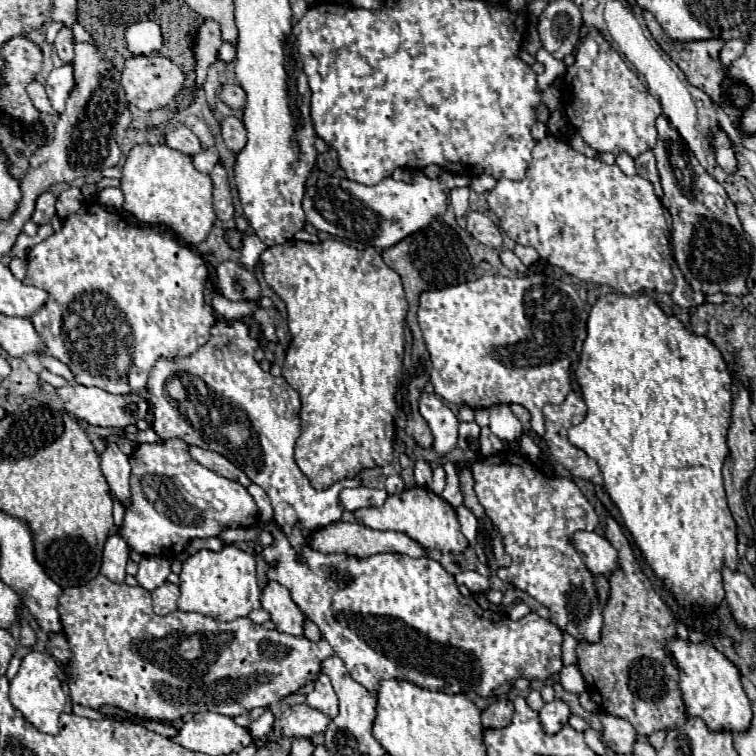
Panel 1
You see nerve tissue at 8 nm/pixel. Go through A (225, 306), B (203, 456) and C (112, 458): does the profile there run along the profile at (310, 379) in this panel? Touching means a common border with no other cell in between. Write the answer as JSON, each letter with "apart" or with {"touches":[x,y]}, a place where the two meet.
{"A":"apart","B":"apart","C":"apart"}

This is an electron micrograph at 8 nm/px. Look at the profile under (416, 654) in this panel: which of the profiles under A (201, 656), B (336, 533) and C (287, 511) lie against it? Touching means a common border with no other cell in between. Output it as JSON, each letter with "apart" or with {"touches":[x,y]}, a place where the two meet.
{"A":{"touches":[329,644]},"B":{"touches":[366,555]},"C":{"touches":[288,538]}}

